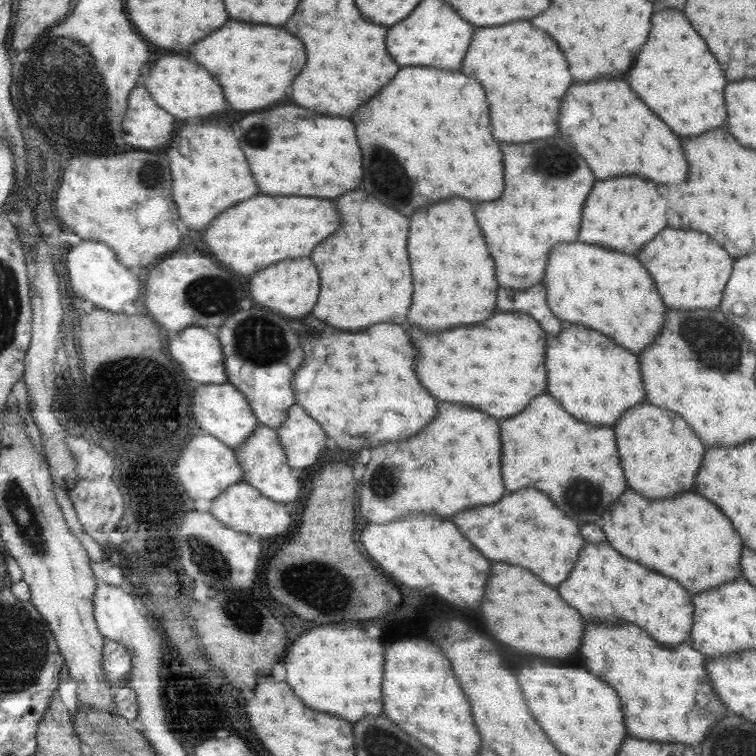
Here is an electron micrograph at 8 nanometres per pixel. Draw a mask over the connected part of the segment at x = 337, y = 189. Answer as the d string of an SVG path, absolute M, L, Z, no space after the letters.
M280 106L238 120L234 130L240 134L238 140L242 140L250 164L254 164L254 176L262 184L262 194L336 198L358 188L364 176L356 130L346 118L318 116L300 106Z

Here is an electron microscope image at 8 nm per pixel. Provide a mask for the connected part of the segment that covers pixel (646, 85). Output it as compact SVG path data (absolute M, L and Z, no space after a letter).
M672 10L654 14L654 32L650 32L650 44L638 52L638 64L628 72L634 92L674 128L680 136L698 136L710 128L722 126L726 120L724 108L724 70L710 54L706 42L690 26L686 16Z

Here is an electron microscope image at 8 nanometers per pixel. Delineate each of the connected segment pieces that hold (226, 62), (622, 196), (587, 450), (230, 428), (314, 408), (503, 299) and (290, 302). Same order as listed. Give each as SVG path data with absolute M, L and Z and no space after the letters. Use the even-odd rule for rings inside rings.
M230 20L226 28L210 34L206 40L200 40L190 48L190 54L222 80L222 88L226 88L226 96L230 96L230 106L234 110L260 110L276 104L286 96L288 86L306 64L302 42L286 30L236 20Z
M618 176L614 180L600 180L594 184L594 192L590 192L590 200L586 200L586 216L582 216L579 240L586 244L600 245L614 249L620 253L634 255L640 248L650 242L662 228L666 228L664 196L660 196L658 188L650 180L642 180L638 176ZM630 208L650 208L650 210L630 210Z
M542 394L538 400L530 400L526 412L502 420L502 440L506 440L506 488L516 492L526 488L526 484L546 484L532 488L554 496L574 520L598 522L628 486L620 466L616 438L612 428L582 424L562 410L556 398Z
M228 382L196 386L193 396L193 413L198 422L200 432L218 437L230 448L241 446L260 425L244 393Z
M312 314L308 316L308 324L304 322L304 318L296 320L298 322L298 336L302 336L302 344L306 344L306 362L308 366L302 366L300 370L294 372L294 396L296 396L296 403L305 408L305 411L309 413L322 428L326 428L325 432L330 432L330 438L336 442L336 444L346 450L362 450L362 448L372 448L372 446L378 446L378 444L384 444L384 442L392 442L392 440L404 440L404 438L410 438L414 436L422 426L426 426L434 416L436 416L436 400L428 394L428 390L418 382L414 370L412 370L412 362L414 362L414 350L412 350L412 344L410 344L410 336L404 332L402 326L396 326L396 324L374 324L370 328L362 332L342 332L334 326L328 326L324 322L320 322L318 318L314 318Z
M540 282L526 290L500 288L498 290L498 310L500 312L526 312L534 316L534 320L542 322L542 328L550 334L558 334L565 322L561 321L550 310L547 303L545 285Z
M310 258L284 259L280 262L282 264L274 264L274 266L266 268L266 272L258 272L258 276L252 276L252 280L250 280L252 298L262 306L268 306L277 313L292 316L292 318L312 312L312 308L318 302L318 294L320 294L320 278L318 278L318 270L316 270L314 262Z

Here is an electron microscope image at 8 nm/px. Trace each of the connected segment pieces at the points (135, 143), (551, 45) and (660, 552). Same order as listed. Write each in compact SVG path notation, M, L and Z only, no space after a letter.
M140 86L130 96L130 116L126 116L126 144L138 150L154 150L166 146L176 130L172 114L164 112Z
M518 22L516 28L526 28L526 36L504 40L504 28L478 28L478 36L474 36L474 44L470 44L470 56L466 56L466 64L462 72L466 76L474 76L486 84L486 98L490 104L490 124L494 138L502 142L532 142L544 140L558 132L558 110L566 90L572 84L572 76L568 72L568 62L558 44L540 28L532 28L530 22Z
M630 490L622 500L618 500L618 504L614 504L614 508L610 508L610 512L606 512L602 522L608 542L614 544L622 556L630 556L630 560L638 560L664 576L682 580L682 584L686 584L694 594L742 577L742 540L738 532L714 504L698 494L684 492L670 500L648 500L648 506L644 508L644 498Z

